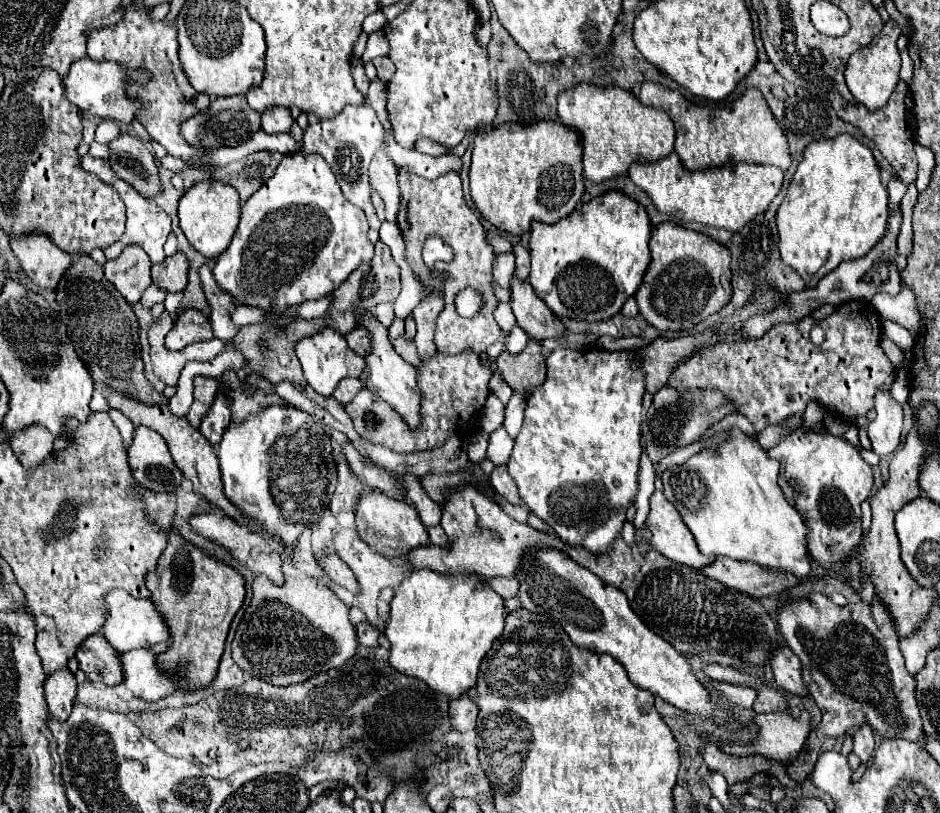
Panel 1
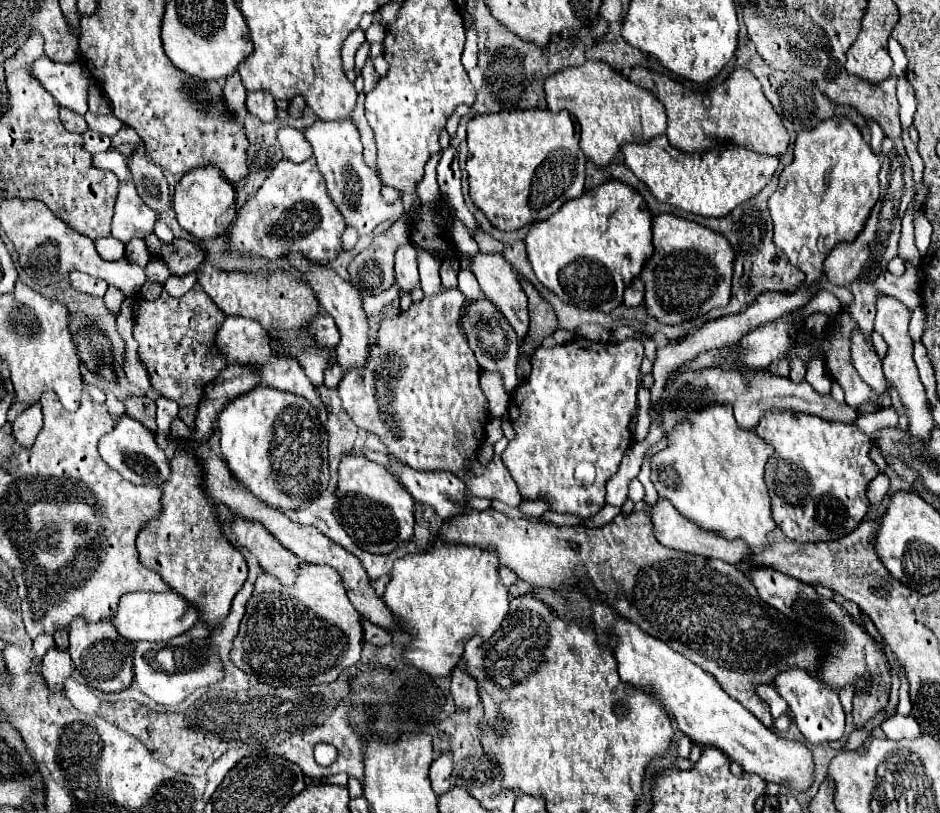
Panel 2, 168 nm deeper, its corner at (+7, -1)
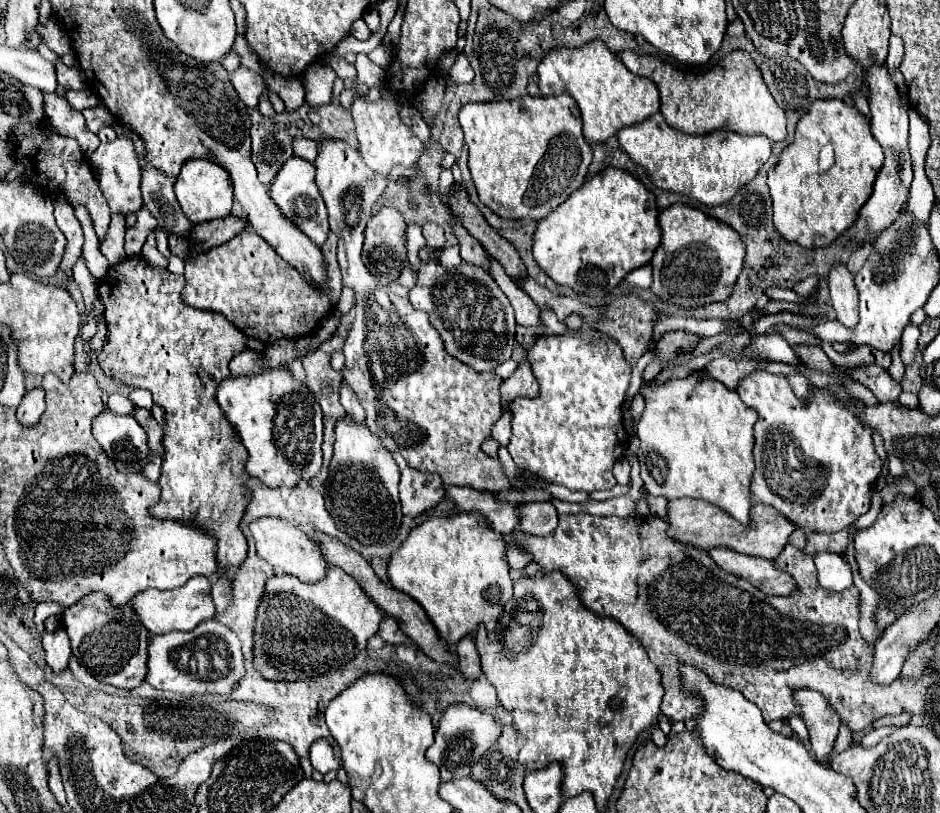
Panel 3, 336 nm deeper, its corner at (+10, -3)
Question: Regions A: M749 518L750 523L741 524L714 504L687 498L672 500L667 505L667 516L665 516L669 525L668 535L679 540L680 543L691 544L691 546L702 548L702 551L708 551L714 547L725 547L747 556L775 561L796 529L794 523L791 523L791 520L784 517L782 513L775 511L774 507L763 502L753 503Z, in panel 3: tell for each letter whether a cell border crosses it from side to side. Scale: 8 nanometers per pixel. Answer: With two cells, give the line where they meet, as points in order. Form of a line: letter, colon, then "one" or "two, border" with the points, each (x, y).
A: one

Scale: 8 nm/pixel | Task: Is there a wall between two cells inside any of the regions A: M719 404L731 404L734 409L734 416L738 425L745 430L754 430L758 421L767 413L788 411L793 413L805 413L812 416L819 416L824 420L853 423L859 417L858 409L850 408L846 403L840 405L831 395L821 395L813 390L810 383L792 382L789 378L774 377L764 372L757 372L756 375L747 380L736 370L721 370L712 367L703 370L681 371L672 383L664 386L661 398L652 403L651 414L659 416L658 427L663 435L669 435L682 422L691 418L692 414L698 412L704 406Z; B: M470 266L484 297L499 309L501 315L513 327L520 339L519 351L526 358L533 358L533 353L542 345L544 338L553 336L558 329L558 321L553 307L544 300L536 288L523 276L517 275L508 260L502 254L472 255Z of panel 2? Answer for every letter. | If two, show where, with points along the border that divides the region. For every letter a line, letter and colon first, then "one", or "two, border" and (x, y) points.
A: one
B: two, border (518, 275), (517, 279), (527, 298), (527, 314), (529, 318), (527, 331), (521, 340)

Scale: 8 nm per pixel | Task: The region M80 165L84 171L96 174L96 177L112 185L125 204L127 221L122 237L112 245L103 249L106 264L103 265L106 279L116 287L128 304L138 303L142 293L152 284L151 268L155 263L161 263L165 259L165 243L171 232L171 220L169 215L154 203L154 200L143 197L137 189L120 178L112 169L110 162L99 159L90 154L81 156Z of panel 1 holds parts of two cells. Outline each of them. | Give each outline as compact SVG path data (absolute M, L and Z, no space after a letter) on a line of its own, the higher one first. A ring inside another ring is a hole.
M87 154L81 156L80 165L84 171L96 174L96 177L104 181L104 183L112 185L125 204L127 216L125 231L122 237L119 237L116 242L113 242L112 245L103 249L107 260L116 259L116 257L118 257L125 248L128 248L129 245L138 245L138 247L144 249L146 254L149 255L152 264L161 263L166 257L164 247L171 232L171 220L169 215L164 212L157 203L154 203L154 200L143 197L137 189L120 178L119 175L115 173L115 170L112 169L108 160L99 159L98 157Z
M129 245L116 259L103 265L106 279L116 287L128 304L138 303L152 284L150 257L138 245Z

